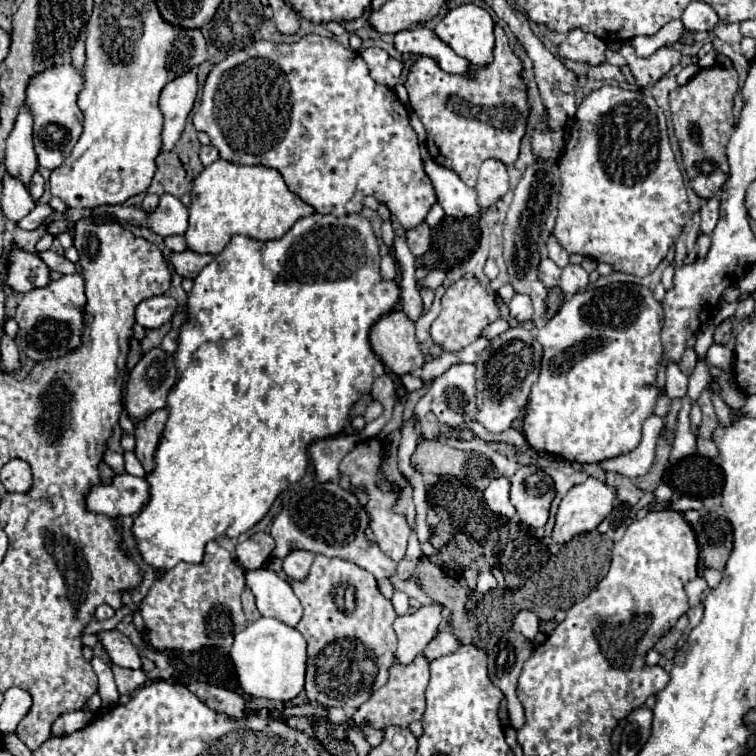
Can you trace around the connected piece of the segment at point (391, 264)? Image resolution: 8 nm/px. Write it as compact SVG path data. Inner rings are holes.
M384 256L380 262L380 270L382 270L382 278L396 278L398 276L398 264L394 260L394 256Z

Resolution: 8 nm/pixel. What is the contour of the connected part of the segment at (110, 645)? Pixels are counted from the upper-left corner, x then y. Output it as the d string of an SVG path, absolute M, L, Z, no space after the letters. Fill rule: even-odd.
M118 630L100 632L98 638L104 644L112 664L118 664L120 668L128 668L128 670L140 670L142 668L138 650L132 646L132 642L122 632L118 632Z

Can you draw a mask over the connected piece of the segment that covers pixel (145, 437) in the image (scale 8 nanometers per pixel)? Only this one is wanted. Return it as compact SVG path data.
M156 410L146 420L136 424L136 450L134 450L134 454L140 458L146 474L154 472L154 452L158 448L158 440L162 438L166 420L168 420L168 410Z

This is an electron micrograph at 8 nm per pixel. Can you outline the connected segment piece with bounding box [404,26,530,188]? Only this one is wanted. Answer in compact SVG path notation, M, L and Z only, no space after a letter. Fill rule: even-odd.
M502 26L494 28L494 36L494 60L486 66L474 64L474 76L448 74L432 58L420 56L404 82L410 94L410 106L426 128L428 154L436 164L454 170L472 188L476 186L478 168L484 160L500 160L506 166L518 160L530 114L522 60L508 46Z

